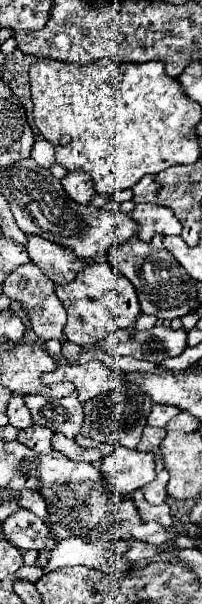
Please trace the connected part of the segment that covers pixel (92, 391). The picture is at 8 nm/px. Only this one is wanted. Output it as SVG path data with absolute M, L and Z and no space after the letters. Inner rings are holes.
M89 361L85 365L63 365L57 371L43 375L45 383L57 383L57 381L71 381L77 389L77 395L81 403L106 393L113 388L111 369L105 367L101 361Z

